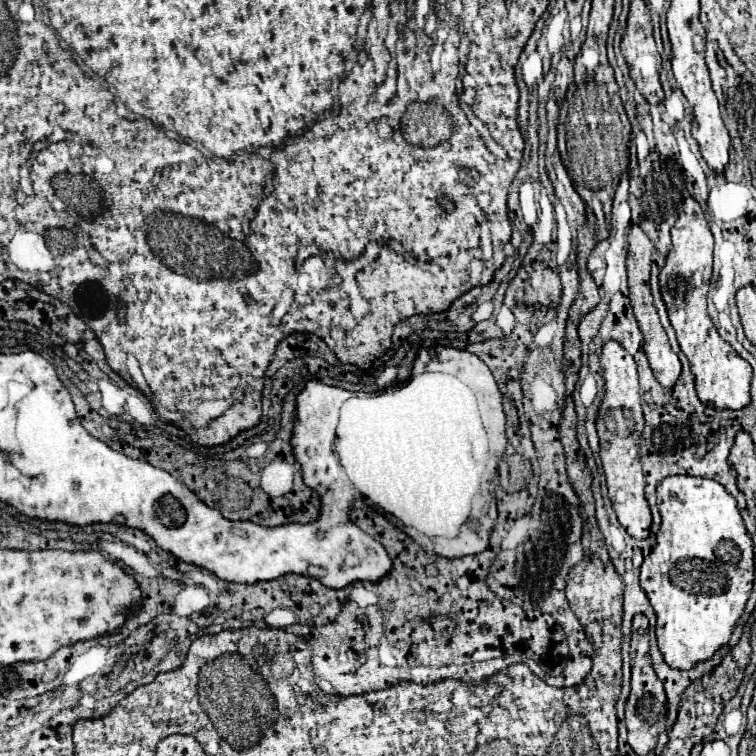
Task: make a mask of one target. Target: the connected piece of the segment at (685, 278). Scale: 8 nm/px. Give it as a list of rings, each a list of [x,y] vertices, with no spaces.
[[[687,198],[683,212],[671,228],[671,250],[667,262],[659,272],[661,296],[669,312],[671,326],[677,334],[677,342],[689,360],[691,374],[695,378],[695,390],[705,406],[741,410],[749,406],[749,382],[751,366],[717,334],[711,318],[707,316],[707,290],[713,264],[713,236],[697,200]]]

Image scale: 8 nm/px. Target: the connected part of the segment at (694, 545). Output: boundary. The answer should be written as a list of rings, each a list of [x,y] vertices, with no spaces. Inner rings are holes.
[[[667,476],[665,480],[661,480],[661,484],[657,486],[657,506],[661,512],[661,528],[657,534],[657,542],[653,546],[653,550],[649,552],[649,556],[643,560],[641,564],[641,590],[647,594],[655,614],[657,614],[657,642],[659,642],[659,652],[663,654],[665,662],[671,668],[679,668],[679,670],[689,670],[693,668],[697,662],[707,660],[715,654],[715,650],[719,650],[721,646],[725,646],[731,638],[731,632],[739,620],[739,616],[743,614],[743,608],[747,604],[747,598],[751,594],[753,588],[753,542],[745,530],[745,524],[741,520],[741,514],[737,510],[737,500],[715,480],[709,478],[695,478],[695,476]]]

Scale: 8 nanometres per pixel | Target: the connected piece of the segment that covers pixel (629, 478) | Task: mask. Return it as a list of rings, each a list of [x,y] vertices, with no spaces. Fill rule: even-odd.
[[[609,340],[603,344],[601,352],[601,374],[605,380],[605,396],[597,412],[597,434],[601,440],[599,456],[607,478],[609,498],[613,502],[613,510],[619,518],[619,524],[627,530],[627,534],[631,534],[633,538],[647,538],[651,526],[651,510],[643,494],[645,478],[637,456],[637,444],[645,424],[639,400],[637,366],[635,360],[615,340]]]

